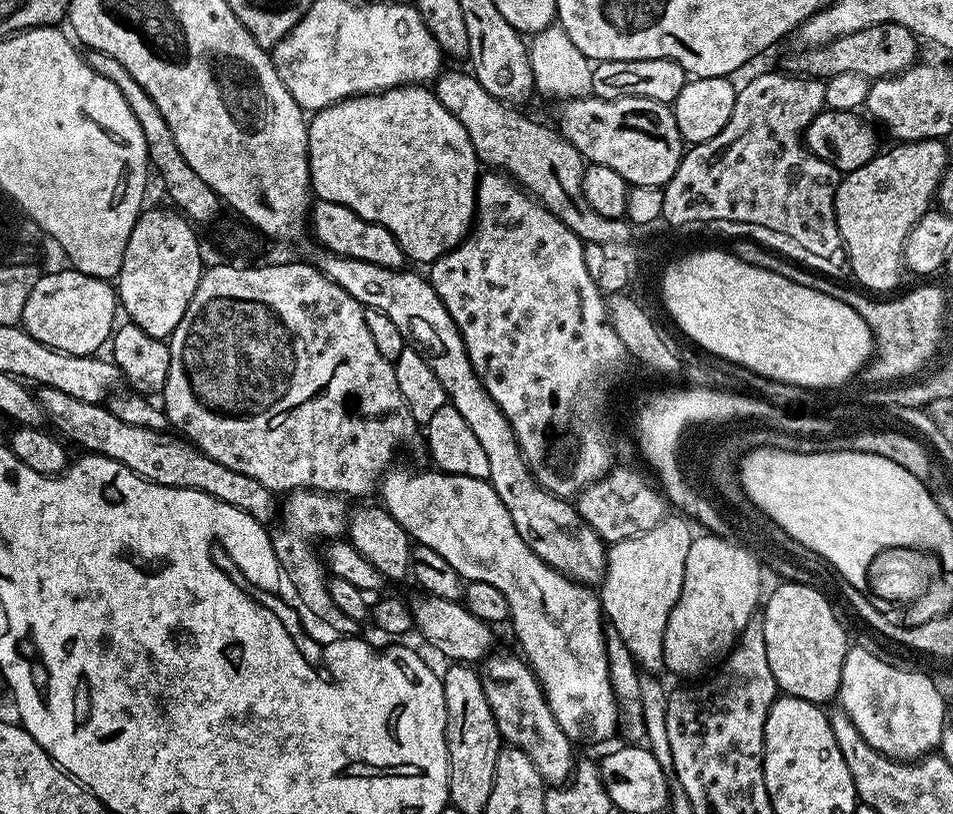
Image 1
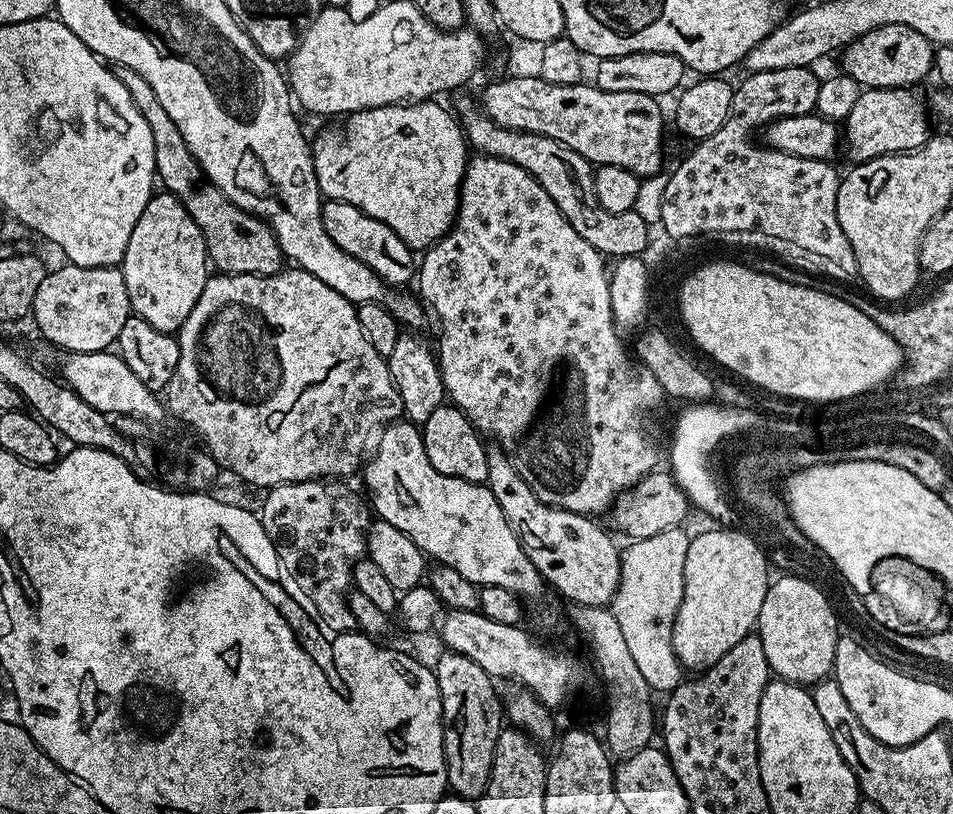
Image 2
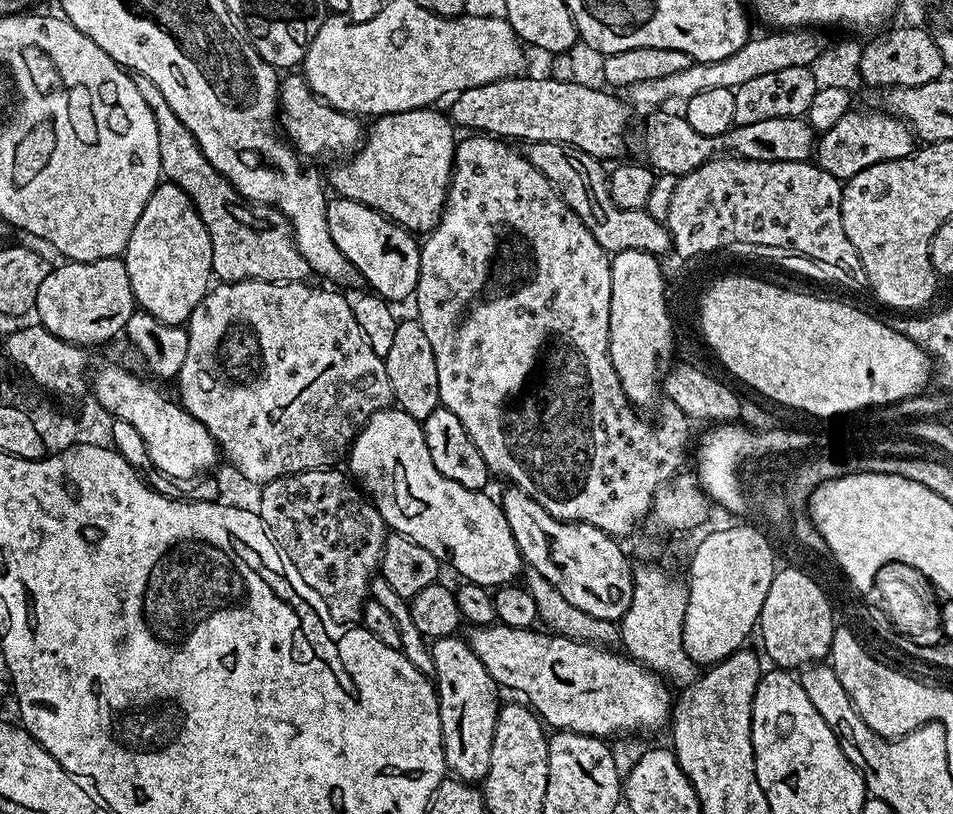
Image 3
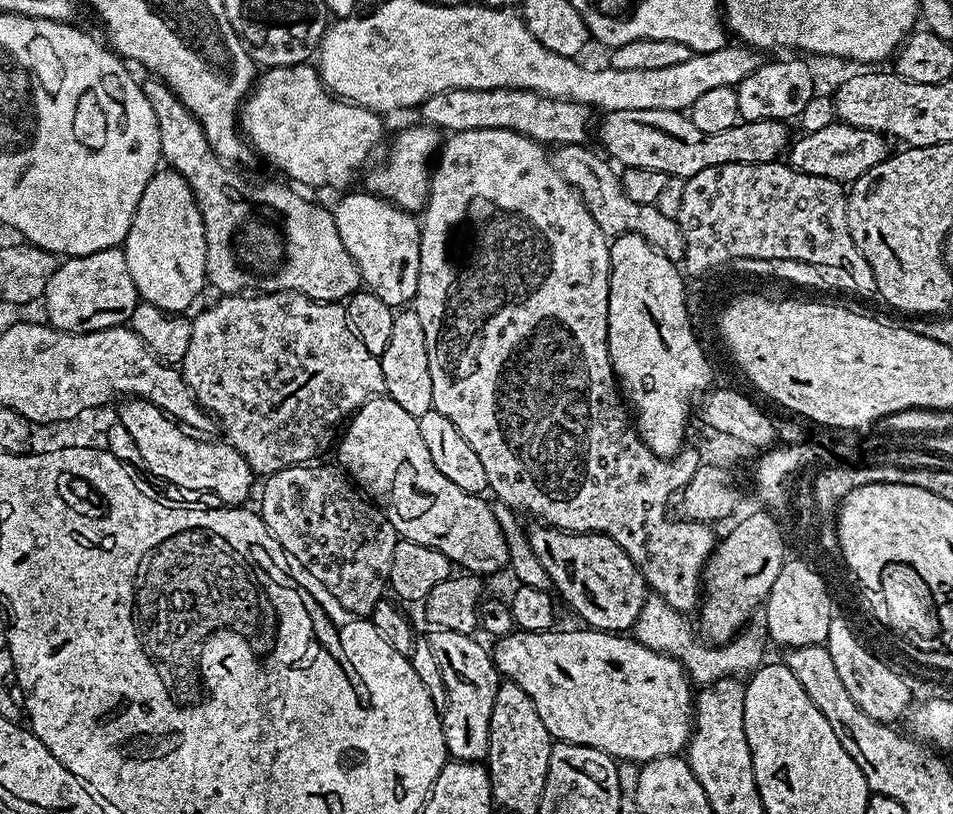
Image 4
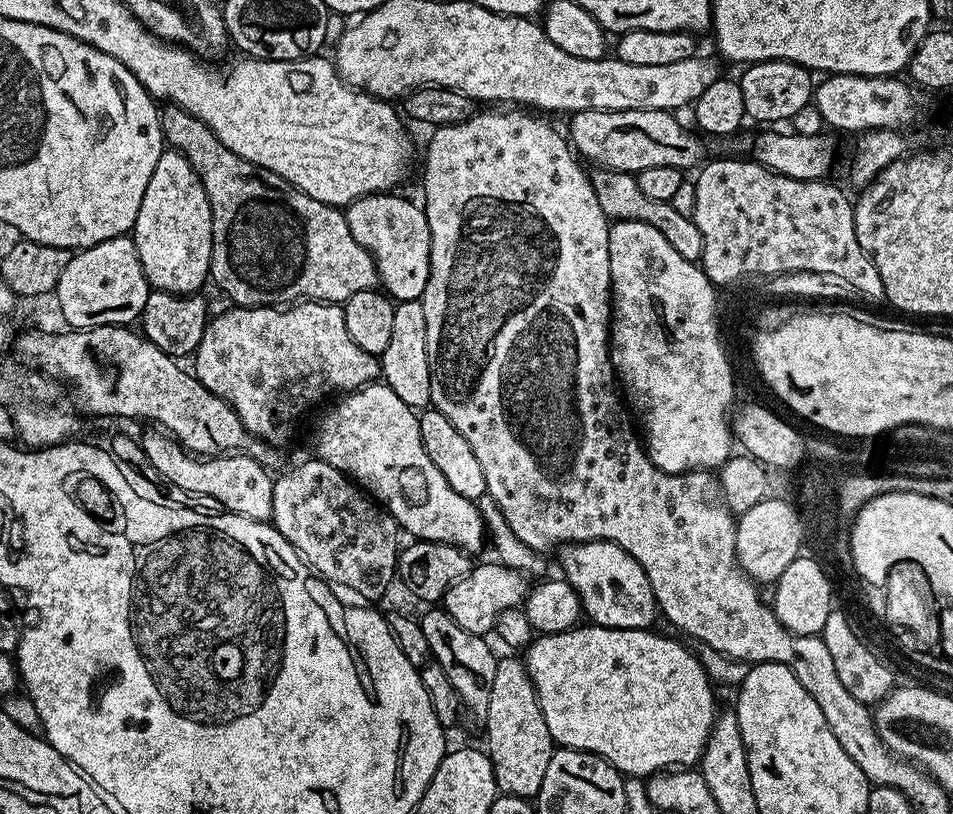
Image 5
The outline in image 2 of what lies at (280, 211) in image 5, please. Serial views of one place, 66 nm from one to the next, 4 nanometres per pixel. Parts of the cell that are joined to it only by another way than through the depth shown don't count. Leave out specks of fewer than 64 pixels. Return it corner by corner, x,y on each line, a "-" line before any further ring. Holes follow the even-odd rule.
122,66
115,69
115,74
122,86
130,90
130,98
134,98
142,118
146,118
146,126
150,126
150,134
154,134
154,162
159,183
163,191
176,196
182,206
186,206
190,218
198,222
198,230
202,230
211,267
217,273
233,276
273,276
281,271
282,253
271,224
234,206
234,202
230,202
230,198
226,198
226,194
222,194
218,186
214,186
204,177
194,154
190,154
190,146
186,146
186,138
182,138
178,126
174,126
170,114
166,114
162,102
158,102
158,94
154,94
154,89
150,87
150,82
146,82
146,78
142,78
129,67

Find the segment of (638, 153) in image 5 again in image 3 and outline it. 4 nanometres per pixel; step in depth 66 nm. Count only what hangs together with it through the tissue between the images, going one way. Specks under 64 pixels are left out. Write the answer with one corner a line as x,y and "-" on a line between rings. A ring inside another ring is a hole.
656,110
644,124
644,152
647,163
651,165
657,173
668,172
677,178
684,176
687,172
692,172
698,166
702,166
707,160
725,156
738,156
741,160
757,160
758,162
798,162
808,160
813,155
814,145
818,139
818,133
804,116
767,116
758,122
749,124
736,124
728,128
717,136
707,136
698,134
690,122
684,120
683,115
668,110

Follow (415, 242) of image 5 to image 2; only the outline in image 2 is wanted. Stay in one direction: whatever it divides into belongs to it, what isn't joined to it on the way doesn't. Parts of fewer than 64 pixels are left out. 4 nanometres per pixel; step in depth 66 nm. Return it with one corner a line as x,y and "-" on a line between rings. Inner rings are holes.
325,199
322,207
326,234
330,234
336,245
346,250
346,254
358,258
358,262
366,262
366,266
373,268
389,286
408,286
411,280
413,283
418,268
417,261
412,261
413,249
408,248
406,242
390,230
390,226
378,222
378,218
370,218
370,214
358,210
358,206
350,206
350,202

